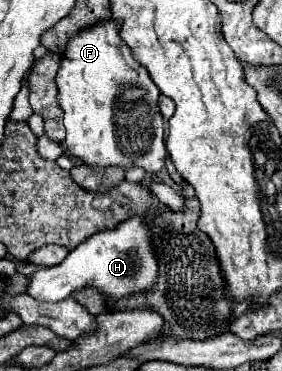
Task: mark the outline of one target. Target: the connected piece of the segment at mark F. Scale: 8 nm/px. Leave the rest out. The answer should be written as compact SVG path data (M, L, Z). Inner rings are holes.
M109 18L69 38L57 72L59 106L67 128L65 146L91 166L121 166L129 170L135 164L149 174L157 174L165 166L167 156L163 118L157 106L161 92L147 68L121 42L119 26L115 18Z

